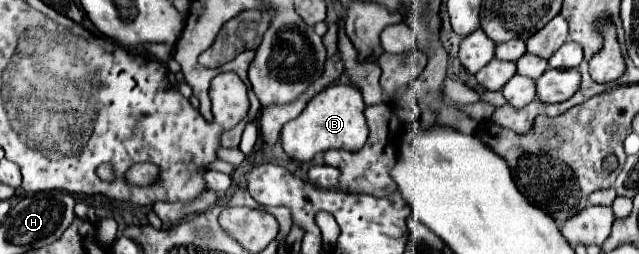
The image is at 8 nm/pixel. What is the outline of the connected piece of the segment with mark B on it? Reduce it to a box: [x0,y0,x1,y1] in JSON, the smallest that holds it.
[280,84,368,162]

